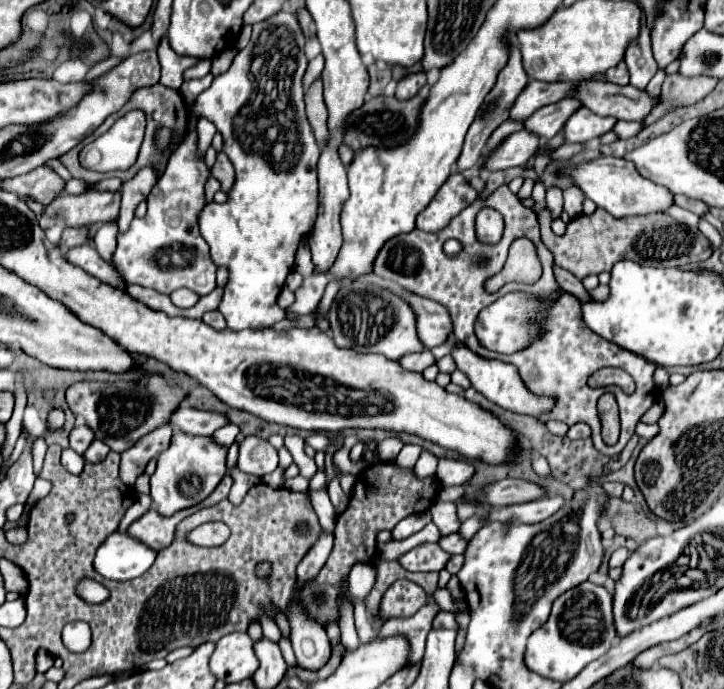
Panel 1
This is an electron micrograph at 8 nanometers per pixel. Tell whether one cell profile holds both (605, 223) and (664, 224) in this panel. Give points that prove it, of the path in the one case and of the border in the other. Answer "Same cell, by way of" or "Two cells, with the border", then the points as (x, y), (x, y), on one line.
Same cell, by way of (634, 231)

